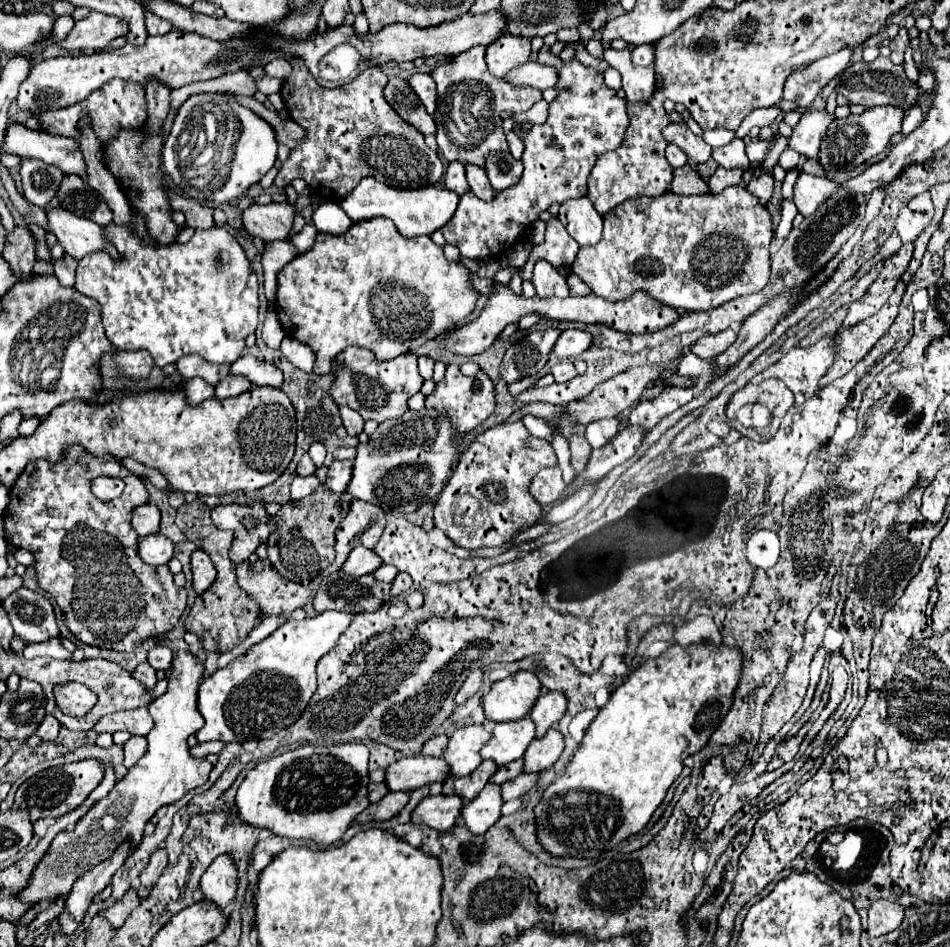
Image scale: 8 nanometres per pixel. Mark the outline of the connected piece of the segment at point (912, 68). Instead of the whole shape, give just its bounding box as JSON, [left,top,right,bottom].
[905,44,918,82]

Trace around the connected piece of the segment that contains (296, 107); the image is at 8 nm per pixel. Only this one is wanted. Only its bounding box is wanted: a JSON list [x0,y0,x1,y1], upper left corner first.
[273,58,445,202]

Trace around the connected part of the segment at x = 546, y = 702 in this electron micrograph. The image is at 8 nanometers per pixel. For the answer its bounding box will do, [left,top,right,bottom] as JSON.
[529,692,567,738]

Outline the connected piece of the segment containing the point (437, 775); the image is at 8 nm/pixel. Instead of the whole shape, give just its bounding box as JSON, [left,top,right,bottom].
[385,756,449,792]

